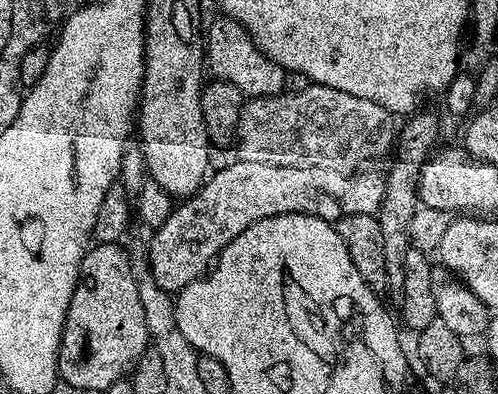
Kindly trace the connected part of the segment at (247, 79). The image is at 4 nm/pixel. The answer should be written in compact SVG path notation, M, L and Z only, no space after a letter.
M219 16L206 26L206 66L221 82L234 84L241 95L249 99L273 98L284 90L285 70L274 60L270 60L248 35L242 24L233 22L227 16Z

